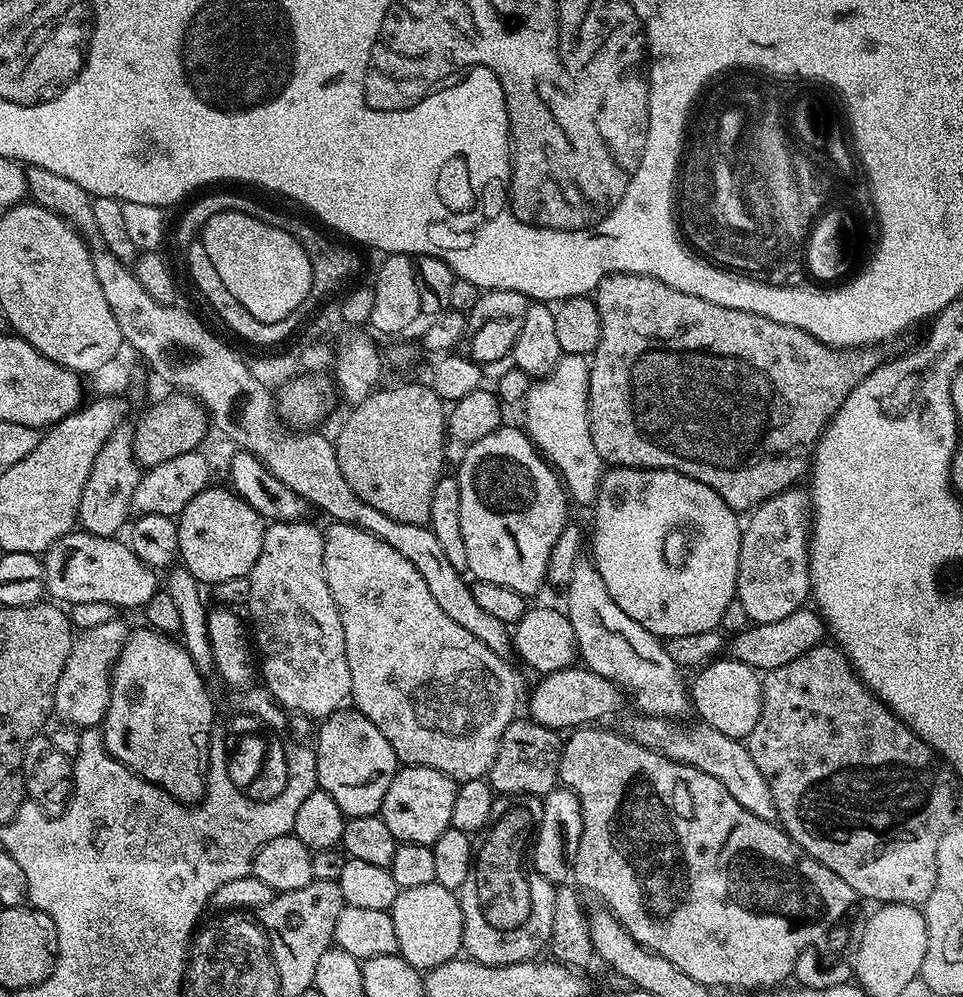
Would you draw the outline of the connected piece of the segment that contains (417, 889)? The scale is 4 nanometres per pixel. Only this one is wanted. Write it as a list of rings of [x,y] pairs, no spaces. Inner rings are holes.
[[[435,883],[401,888],[398,898],[394,898],[394,906],[390,911],[394,918],[394,931],[398,934],[398,955],[406,962],[410,962],[410,966],[421,970],[437,968],[461,955],[466,915],[464,916],[463,910],[460,909],[460,900],[456,896],[459,895],[453,889]]]

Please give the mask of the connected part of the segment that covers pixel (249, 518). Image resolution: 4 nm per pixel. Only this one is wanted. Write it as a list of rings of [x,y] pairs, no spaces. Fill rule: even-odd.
[[[215,486],[203,488],[198,495],[190,498],[175,521],[179,559],[183,567],[204,586],[215,586],[230,578],[248,576],[262,550],[266,527],[264,517],[243,496],[232,492]]]

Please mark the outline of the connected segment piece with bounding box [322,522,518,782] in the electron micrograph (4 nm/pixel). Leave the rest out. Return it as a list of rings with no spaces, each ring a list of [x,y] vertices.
[[[353,524],[329,525],[323,529],[322,566],[342,618],[355,711],[382,730],[401,765],[433,768],[457,782],[487,777],[506,726],[518,716],[516,676],[509,661],[453,622],[434,602],[422,574],[398,550]]]

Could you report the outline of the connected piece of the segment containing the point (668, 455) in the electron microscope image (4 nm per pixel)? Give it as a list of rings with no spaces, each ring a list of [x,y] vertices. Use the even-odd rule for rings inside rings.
[[[615,272],[606,278],[602,278],[602,282],[598,282],[594,299],[598,306],[598,318],[602,318],[602,338],[598,338],[598,346],[596,351],[591,353],[589,370],[589,396],[588,396],[588,416],[590,435],[594,440],[594,447],[601,456],[603,463],[608,466],[617,468],[669,468],[672,472],[678,474],[686,474],[690,478],[694,478],[698,482],[702,482],[702,486],[710,486],[710,490],[714,490],[718,494],[718,498],[722,498],[722,502],[726,502],[726,506],[730,506],[732,511],[737,514],[751,513],[752,509],[761,504],[762,501],[768,500],[771,496],[777,496],[779,492],[783,492],[786,488],[791,488],[797,482],[809,475],[810,461],[814,456],[814,449],[820,440],[820,433],[832,420],[832,415],[842,406],[842,402],[854,390],[854,386],[858,386],[866,377],[872,373],[875,368],[879,368],[885,363],[884,348],[880,346],[865,346],[862,348],[831,348],[828,344],[822,343],[818,338],[814,338],[806,330],[798,330],[794,326],[786,326],[778,322],[770,322],[770,318],[762,318],[758,314],[750,314],[742,310],[730,310],[726,306],[714,306],[714,302],[706,302],[706,298],[694,298],[694,294],[682,294],[678,290],[674,290],[672,286],[666,286],[658,278],[653,276],[643,276],[642,274],[634,274],[633,272]]]

